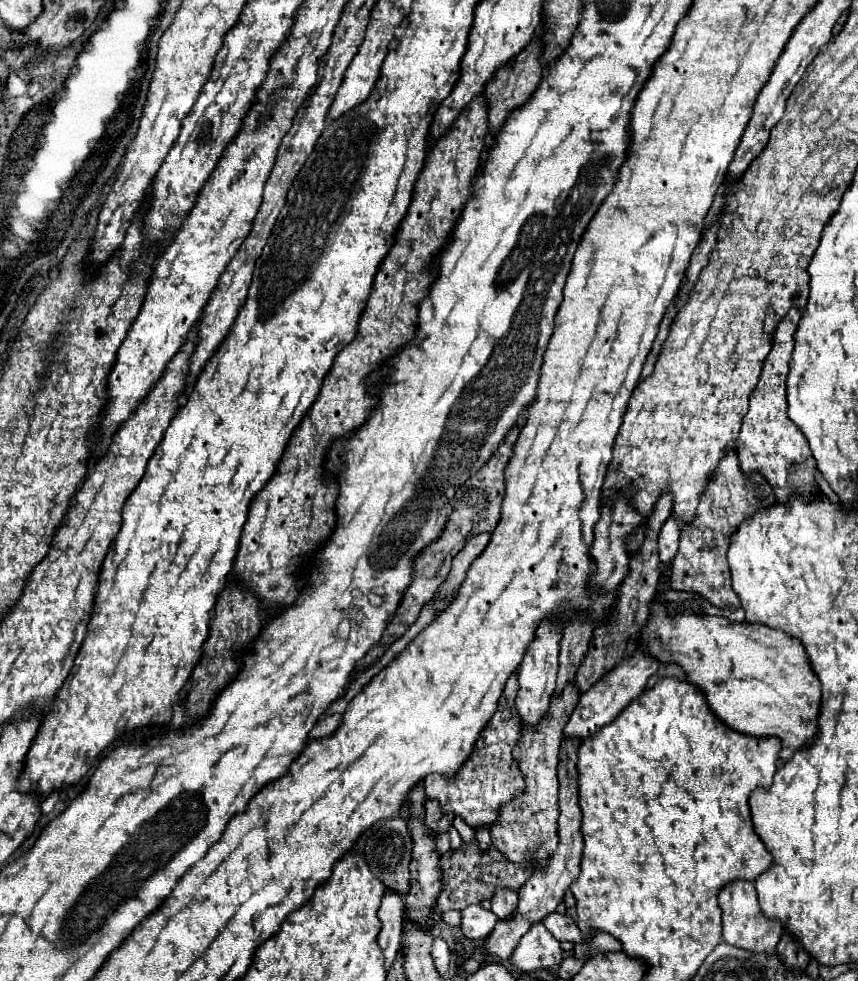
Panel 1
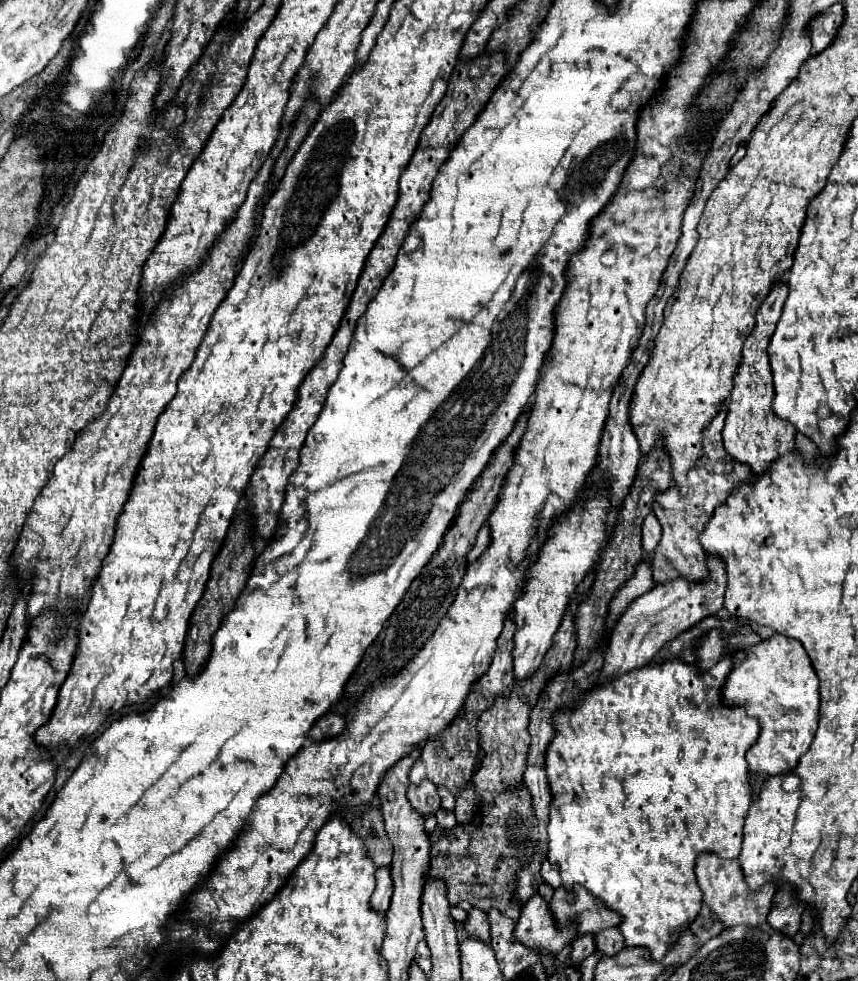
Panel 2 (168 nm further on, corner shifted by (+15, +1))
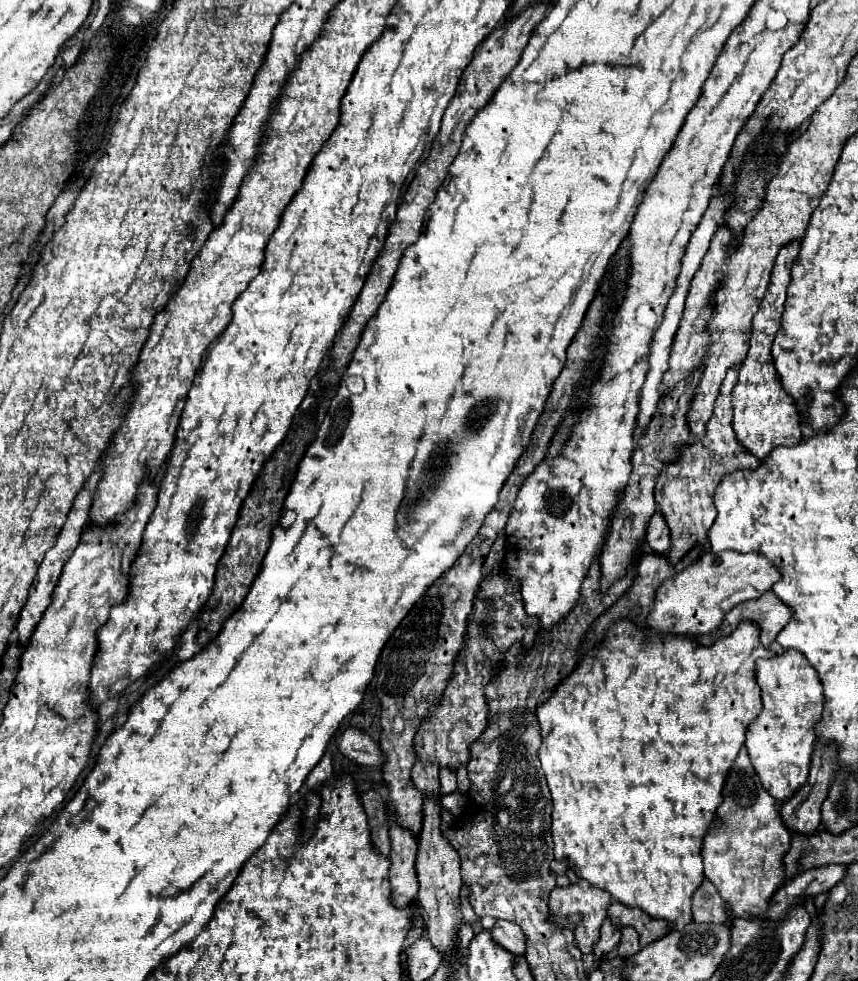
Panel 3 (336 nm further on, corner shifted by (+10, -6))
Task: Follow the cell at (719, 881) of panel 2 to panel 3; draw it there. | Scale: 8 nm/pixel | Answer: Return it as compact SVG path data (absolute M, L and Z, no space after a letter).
M746 746L726 776L722 796L724 802L714 816L714 826L704 836L704 876L718 888L736 918L758 918L768 910L770 896L784 880L782 858L790 848L790 832L782 824L774 798L762 788Z

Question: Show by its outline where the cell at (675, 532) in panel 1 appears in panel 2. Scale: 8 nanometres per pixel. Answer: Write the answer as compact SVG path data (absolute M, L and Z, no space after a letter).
M650 513L642 525L642 549L647 553L653 553L659 541L661 541L661 525L657 517Z

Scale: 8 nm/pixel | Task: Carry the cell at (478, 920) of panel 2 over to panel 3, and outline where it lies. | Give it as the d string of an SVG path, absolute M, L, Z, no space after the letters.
M498 920L498 924L490 932L492 932L494 942L502 944L502 948L506 948L508 952L512 952L516 956L524 956L526 936L518 924L508 922L508 920Z

